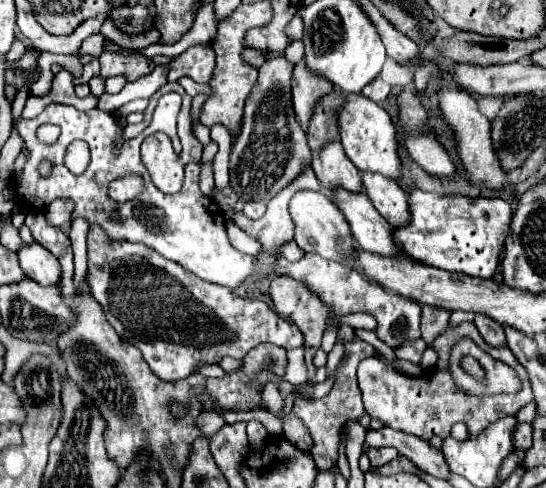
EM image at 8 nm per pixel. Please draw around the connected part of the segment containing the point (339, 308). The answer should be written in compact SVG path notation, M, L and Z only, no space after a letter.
M307 253L301 261L297 263L287 263L283 257L277 263L275 269L277 275L291 275L295 281L301 281L309 291L317 293L317 297L329 305L329 325L325 329L325 337L323 337L323 349L329 353L335 339L337 339L337 323L343 315L349 313L369 313L377 319L377 335L379 339L383 339L389 347L397 347L399 343L407 341L407 339L417 339L419 337L419 317L421 317L421 305L417 305L417 301L409 301L407 297L401 297L397 293L387 291L385 287L367 281L361 273L357 273L355 269L341 265L337 261L325 261L323 257L317 257L313 253Z

